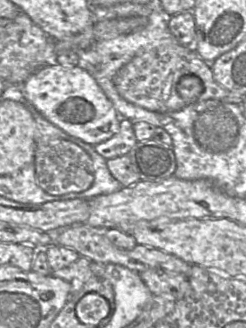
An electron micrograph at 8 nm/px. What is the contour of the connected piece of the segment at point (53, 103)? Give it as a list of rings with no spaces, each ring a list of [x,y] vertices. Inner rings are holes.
[[[54,63],[51,66],[43,67],[25,81],[23,94],[34,108],[46,116],[50,122],[69,135],[91,145],[97,145],[112,138],[118,133],[121,120],[127,119],[119,115],[113,103],[106,96],[92,74],[78,66],[64,67]]]

